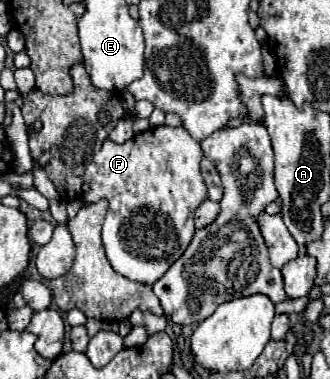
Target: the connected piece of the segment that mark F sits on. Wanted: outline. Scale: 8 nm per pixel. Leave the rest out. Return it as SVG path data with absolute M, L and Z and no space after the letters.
M182 126L148 128L146 132L136 134L136 138L128 140L126 144L112 144L110 140L106 140L94 154L84 172L84 182L90 186L84 200L98 202L106 198L110 202L102 228L102 242L106 248L106 256L118 274L142 284L154 284L184 254L196 230L194 212L206 200L206 184L200 174L200 160L200 142L196 142Z

